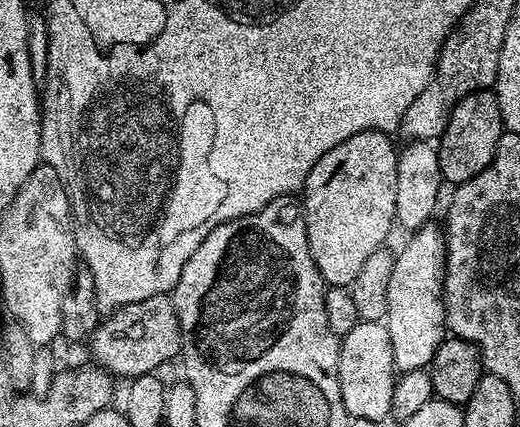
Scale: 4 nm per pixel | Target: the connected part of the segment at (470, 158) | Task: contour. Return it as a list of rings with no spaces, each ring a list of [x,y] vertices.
[[[481,89],[460,99],[460,103],[456,103],[448,119],[448,127],[444,127],[441,137],[436,142],[443,182],[450,184],[451,181],[451,186],[457,187],[480,175],[484,167],[493,163],[503,132],[500,103],[493,91]]]

